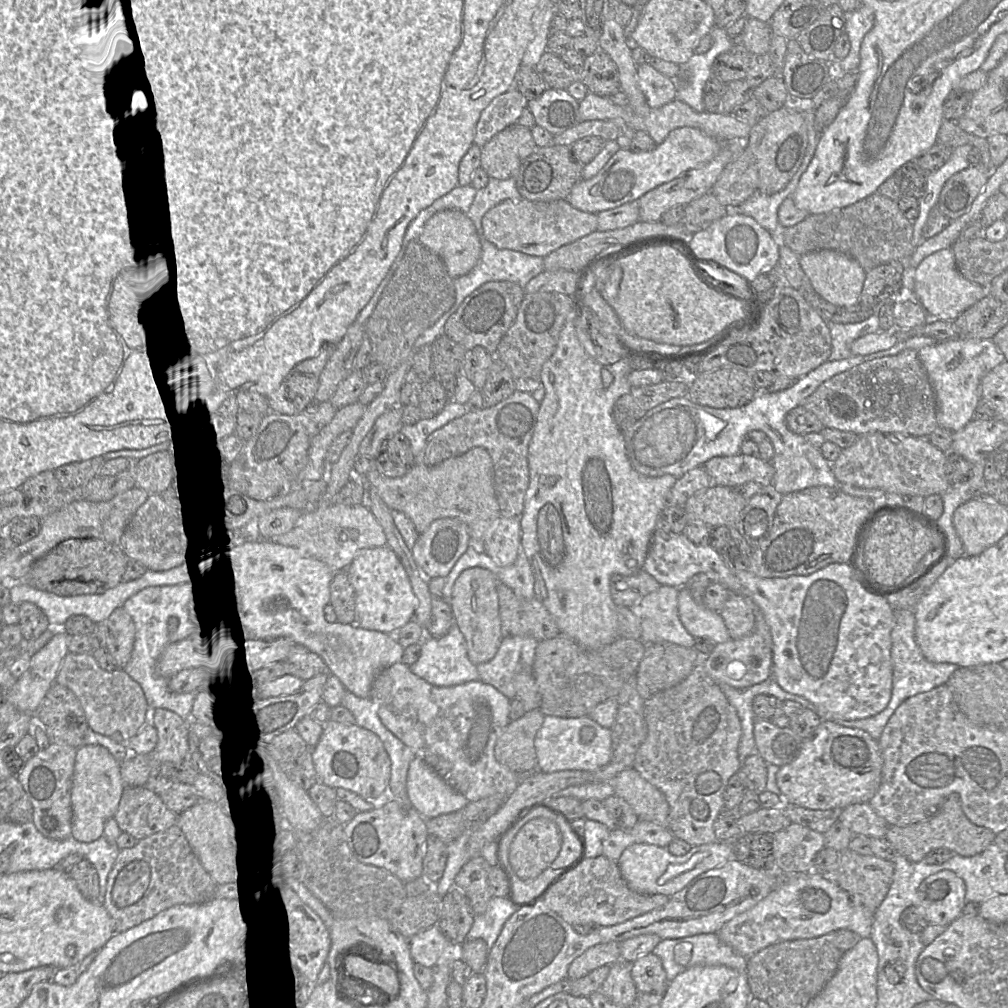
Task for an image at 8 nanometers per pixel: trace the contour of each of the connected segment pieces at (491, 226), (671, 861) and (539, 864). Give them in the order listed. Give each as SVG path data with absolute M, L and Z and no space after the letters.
M507 199L486 212L482 229L486 240L498 249L544 258L560 247L598 231L598 219L596 214L574 208L567 199L552 202Z
M718 841L693 846L682 856L671 854L666 847L641 843L628 846L617 863L623 879L633 891L644 895L663 894L670 897L699 874L724 865L731 855L732 845Z
M532 819L520 829L510 846L510 865L519 878L533 880L550 867L561 846L562 835L555 822Z

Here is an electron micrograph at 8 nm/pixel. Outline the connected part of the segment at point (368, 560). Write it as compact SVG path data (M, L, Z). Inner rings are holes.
M387 545L358 551L346 572L355 591L356 625L394 635L414 620L418 599L401 561Z

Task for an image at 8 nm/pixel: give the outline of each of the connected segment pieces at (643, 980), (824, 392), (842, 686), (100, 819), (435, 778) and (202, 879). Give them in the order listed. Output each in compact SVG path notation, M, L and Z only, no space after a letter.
M653 953L641 955L632 963L631 978L642 993L665 994L668 985L661 959Z
M905 349L893 356L872 359L824 381L802 404L817 416L826 428L836 428L857 435L901 433L926 438L937 427L937 399L917 351Z
M832 563L816 572L785 578L762 578L743 570L735 573L743 587L743 596L751 600L763 613L769 626L772 644L772 678L786 692L802 696L813 703L818 709L824 709L836 718L843 720L858 720L872 717L883 711L889 703L892 692L891 665L891 631L895 624L894 610L887 599L867 593L855 580L853 572L847 563Z
M83 745L77 749L71 789L72 836L79 842L90 843L104 833L105 823L117 811L125 785L120 762L100 745Z
M415 757L409 765L407 793L411 804L424 819L432 819L442 814L455 812L469 803L464 795L451 787L431 766L419 757Z
M177 824L137 841L132 848L120 850L108 875L103 905L114 922L114 932L125 932L160 912L177 905L198 905L217 896L217 883L204 869Z

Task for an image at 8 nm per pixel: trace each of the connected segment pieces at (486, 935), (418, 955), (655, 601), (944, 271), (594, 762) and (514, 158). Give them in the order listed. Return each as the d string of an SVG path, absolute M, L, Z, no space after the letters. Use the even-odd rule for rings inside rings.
M492 897L486 911L483 914L474 915L474 922L466 936L466 941L483 939L490 952L505 922L515 912L516 909L504 897Z
M433 925L412 936L408 943L413 961L433 969L446 946L446 938L438 925Z
M660 585L660 587L645 596L640 602L630 608L639 619L641 625L641 641L646 645L659 642L670 642L683 647L692 648L695 638L682 625L678 616L679 588Z
M951 248L939 250L924 258L916 268L914 281L915 298L930 319L954 321L987 294L987 287L973 283L959 273Z
M546 715L535 737L535 750L537 769L542 772L552 773L563 770L594 771L606 766L611 760L611 729L602 727L589 715L578 718ZM585 726L594 729L594 738L590 742L583 742L580 738L580 730Z
M514 124L496 134L482 147L480 168L490 178L515 178L522 162L536 147L531 129Z

